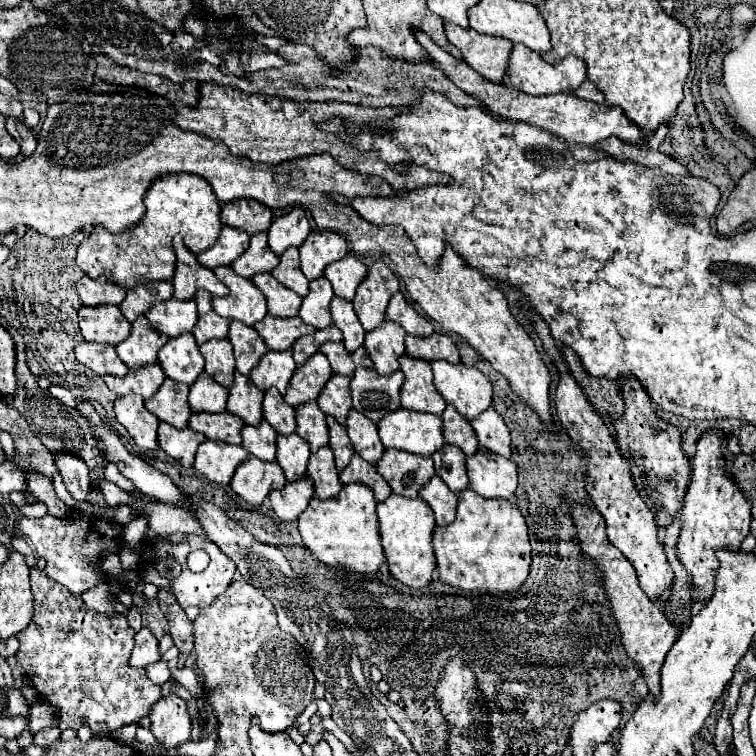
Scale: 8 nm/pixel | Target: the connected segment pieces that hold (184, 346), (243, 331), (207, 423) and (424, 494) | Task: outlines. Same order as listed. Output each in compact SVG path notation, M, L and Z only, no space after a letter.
M192 333L168 339L168 343L158 351L158 361L166 377L186 385L192 385L204 371L204 357L200 355Z
M240 321L230 323L228 341L234 345L236 369L246 377L258 365L258 359L268 351L268 347L264 347L264 341L256 335L256 331Z
M230 411L224 413L192 413L190 429L206 435L212 441L224 441L232 445L242 443L244 421Z
M434 475L434 479L420 491L420 497L432 507L438 527L452 523L452 519L456 517L458 495L450 491L438 475Z

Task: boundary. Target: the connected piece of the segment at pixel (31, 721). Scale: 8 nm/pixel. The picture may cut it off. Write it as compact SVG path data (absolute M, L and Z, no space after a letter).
M34 703L30 707L30 715L28 715L28 731L30 733L38 733L42 729L50 729L58 725L58 713L52 705L44 703Z

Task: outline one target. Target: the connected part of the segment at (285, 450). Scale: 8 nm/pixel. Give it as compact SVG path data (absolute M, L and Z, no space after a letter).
M278 435L276 461L284 469L288 481L296 481L306 475L306 465L310 457L310 447L300 439L300 435Z

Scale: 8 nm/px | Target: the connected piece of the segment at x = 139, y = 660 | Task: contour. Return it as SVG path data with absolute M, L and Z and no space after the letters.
M142 627L136 635L134 635L134 649L132 649L132 657L130 663L134 667L146 667L152 663L160 661L160 647L158 647L158 639L152 635L152 631L148 627Z

